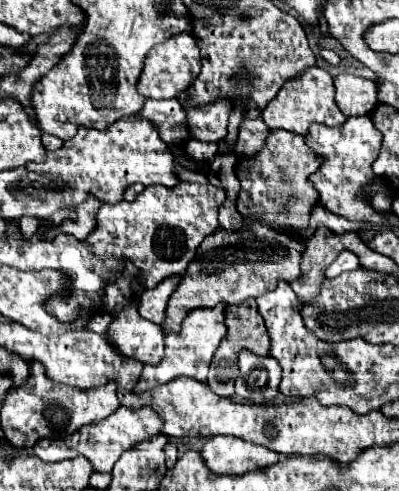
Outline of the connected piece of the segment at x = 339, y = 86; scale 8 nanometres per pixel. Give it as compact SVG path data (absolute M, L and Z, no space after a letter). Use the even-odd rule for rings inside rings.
M342 73L334 77L334 87L336 87L336 103L346 117L368 115L370 109L374 109L376 105L378 87L370 79Z

